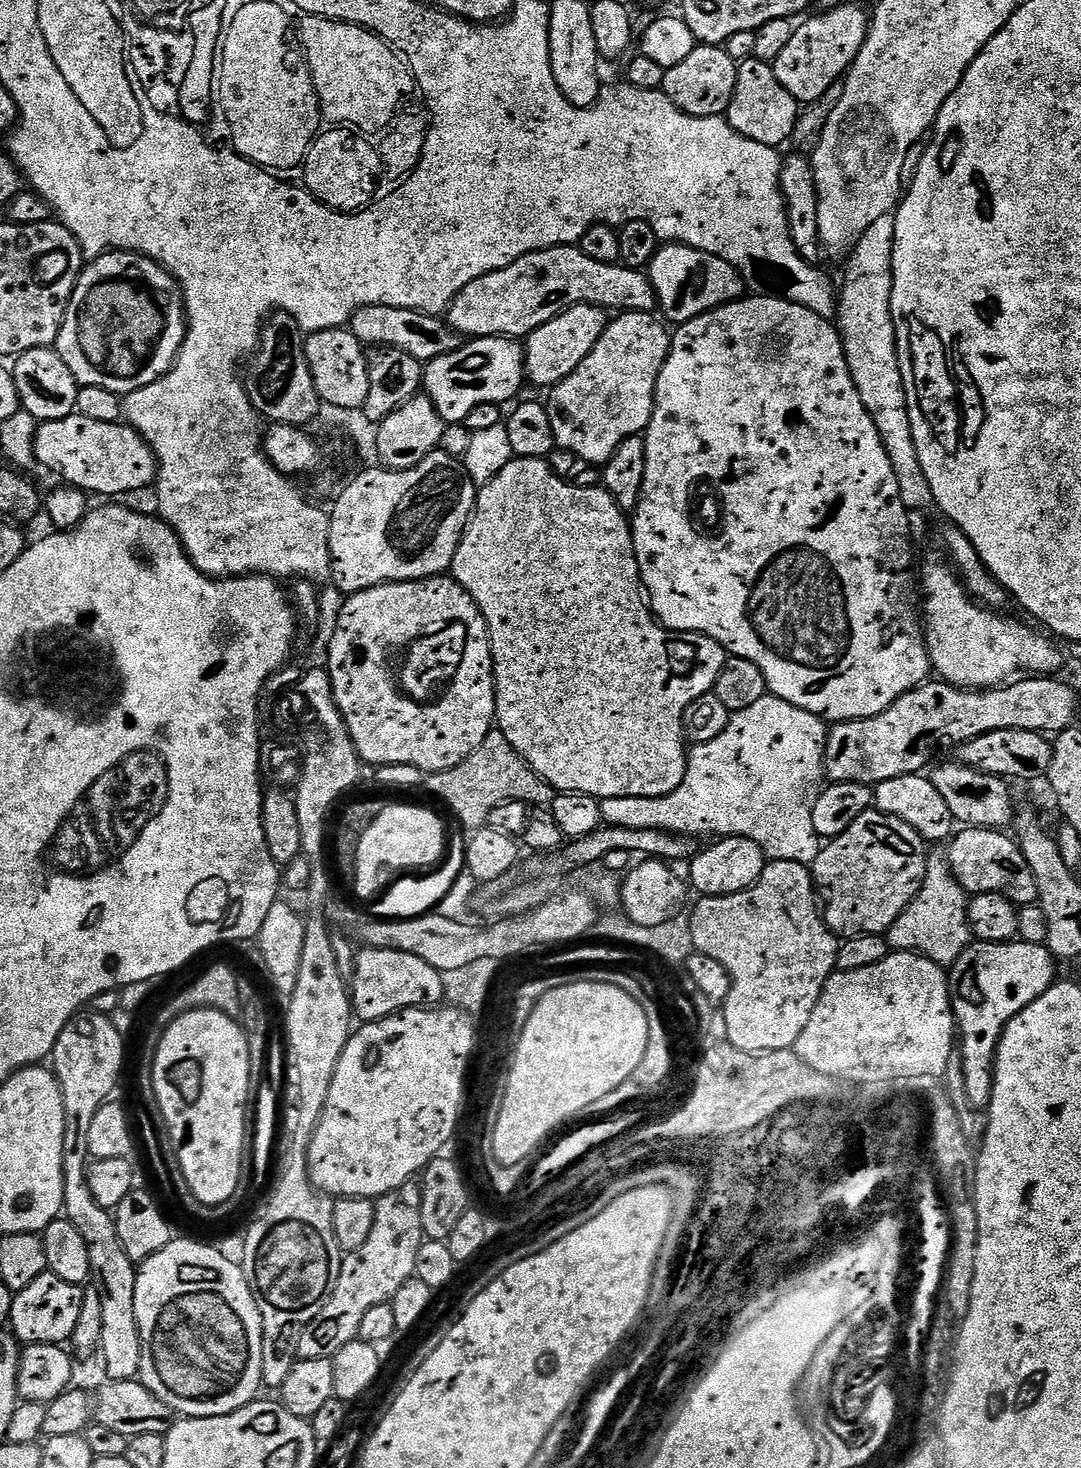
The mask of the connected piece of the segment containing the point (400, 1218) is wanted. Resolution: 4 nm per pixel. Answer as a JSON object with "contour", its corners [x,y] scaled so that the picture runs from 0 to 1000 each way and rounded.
{"contour":[[[384,803],[377,804],[368,808],[368,811],[361,811],[361,813],[351,815],[342,843],[339,843],[339,847],[331,851],[321,854],[315,858],[309,881],[305,881],[305,887],[298,890],[294,898],[290,898],[290,901],[279,906],[279,911],[276,911],[275,924],[278,926],[306,926],[313,920],[316,920],[316,917],[330,912],[339,894],[345,890],[362,888],[364,881],[368,881],[368,879],[372,879],[372,876],[384,870],[387,851],[390,851],[393,844],[390,838],[390,811]]]}

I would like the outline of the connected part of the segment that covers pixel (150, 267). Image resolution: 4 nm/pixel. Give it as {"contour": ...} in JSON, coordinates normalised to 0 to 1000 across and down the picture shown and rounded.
{"contour":[[[97,172],[95,174],[82,176],[78,181],[70,197],[67,201],[67,205],[63,209],[63,213],[59,217],[57,225],[54,228],[50,235],[53,241],[65,249],[65,255],[68,255],[71,262],[75,263],[94,263],[103,267],[117,268],[128,266],[131,263],[139,263],[146,257],[150,257],[158,252],[163,247],[163,242],[170,234],[170,227],[172,225],[172,213],[170,212],[170,201],[167,197],[167,193],[160,189],[154,183],[151,183],[146,178],[142,178],[138,174],[132,174],[130,172]]]}

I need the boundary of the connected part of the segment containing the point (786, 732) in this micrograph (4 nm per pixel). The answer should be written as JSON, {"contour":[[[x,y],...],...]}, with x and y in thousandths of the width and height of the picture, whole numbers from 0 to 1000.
{"contour":[[[713,473],[706,474],[701,475],[701,478],[698,478],[698,481],[693,481],[691,484],[676,486],[672,497],[668,497],[668,500],[664,500],[664,503],[660,503],[660,505],[649,505],[648,507],[639,507],[636,513],[635,527],[631,530],[631,535],[627,535],[627,538],[609,544],[561,544],[555,546],[555,558],[560,562],[567,564],[578,564],[579,565],[616,565],[628,569],[643,569],[645,571],[650,571],[650,569],[659,569],[655,571],[689,569],[698,574],[701,574],[701,576],[705,576],[707,582],[710,586],[734,586],[739,589],[750,590],[757,584],[760,577],[760,573],[753,565],[751,544],[756,539],[755,533],[758,531],[761,532],[763,531],[762,509],[765,505],[766,496],[763,491],[759,490],[759,488],[749,486],[746,484],[742,484],[738,481],[735,481],[719,474]]]}

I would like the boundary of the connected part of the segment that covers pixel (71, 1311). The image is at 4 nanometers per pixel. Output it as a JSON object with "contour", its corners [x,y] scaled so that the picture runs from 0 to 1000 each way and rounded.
{"contour":[[[41,866],[24,879],[12,882],[11,895],[9,899],[9,907],[19,916],[24,916],[54,916],[62,916],[68,909],[68,903],[72,903],[72,897],[76,895],[76,884],[78,884],[78,877],[73,875],[57,873],[48,866]]]}

